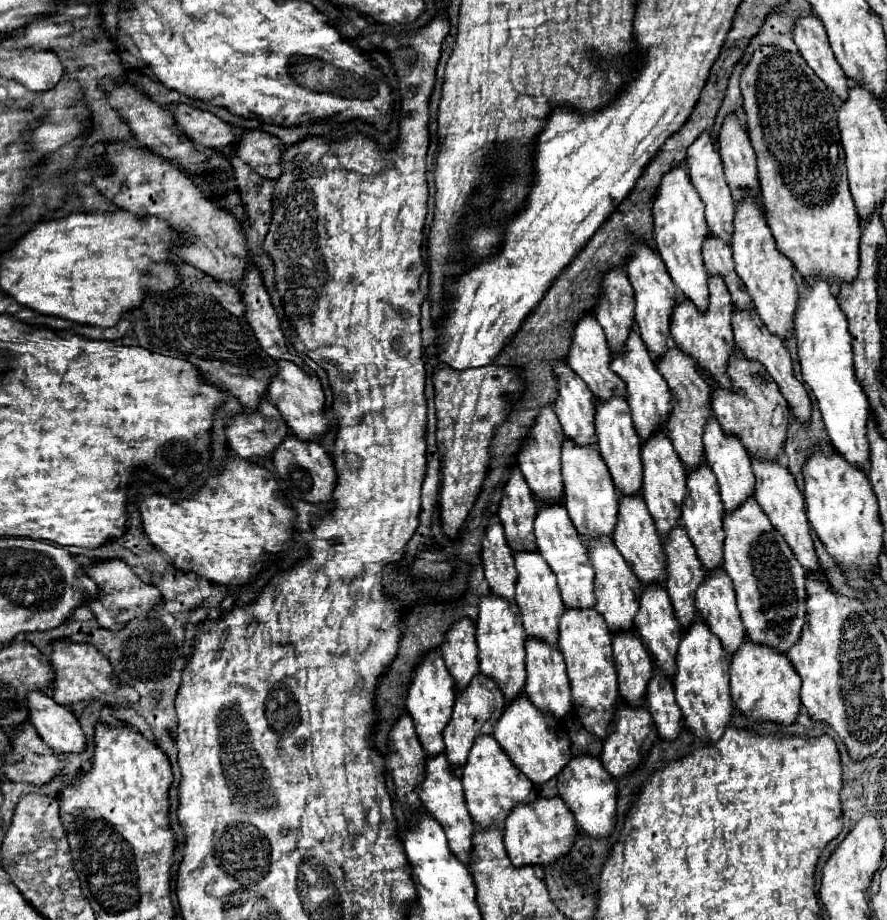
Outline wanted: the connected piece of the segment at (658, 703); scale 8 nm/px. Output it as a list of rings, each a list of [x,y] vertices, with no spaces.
[[[654,672],[648,690],[646,690],[646,708],[652,714],[652,720],[658,728],[658,734],[666,740],[674,740],[680,732],[682,712],[680,706],[676,706],[672,680],[664,672]]]

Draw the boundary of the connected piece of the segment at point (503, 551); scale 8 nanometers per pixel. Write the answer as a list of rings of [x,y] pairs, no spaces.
[[[496,516],[490,518],[484,540],[482,540],[482,564],[484,576],[490,584],[490,590],[498,596],[514,600],[516,568],[512,558],[512,548],[504,538],[504,528]]]

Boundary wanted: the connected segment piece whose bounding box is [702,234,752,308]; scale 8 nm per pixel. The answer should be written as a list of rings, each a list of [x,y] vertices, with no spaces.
[[[708,234],[704,238],[704,246],[702,246],[702,256],[704,256],[704,264],[706,264],[706,272],[708,274],[720,274],[724,284],[728,286],[730,294],[732,294],[732,302],[738,308],[752,308],[752,300],[742,284],[742,280],[738,278],[736,270],[734,270],[734,260],[732,260],[732,250],[726,244],[726,240]]]

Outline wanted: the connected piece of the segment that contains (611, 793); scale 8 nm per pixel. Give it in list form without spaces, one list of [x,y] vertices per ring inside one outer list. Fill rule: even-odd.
[[[586,752],[572,756],[564,770],[558,774],[558,794],[574,812],[580,830],[594,838],[604,838],[612,832],[616,822],[616,780],[604,770],[598,756]]]

